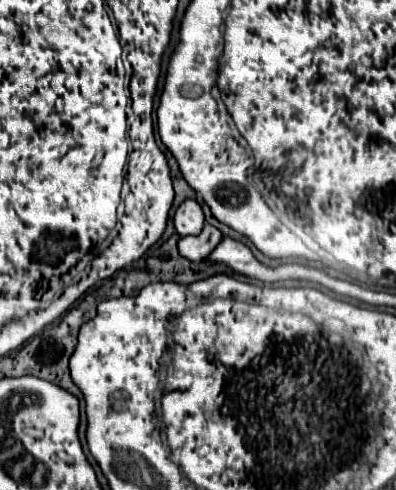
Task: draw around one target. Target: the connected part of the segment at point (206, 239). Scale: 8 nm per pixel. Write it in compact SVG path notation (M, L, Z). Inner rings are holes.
M206 223L200 235L180 237L178 249L180 249L180 255L184 255L192 261L202 261L204 257L208 257L216 249L216 245L220 241L222 241L222 233L214 225Z

